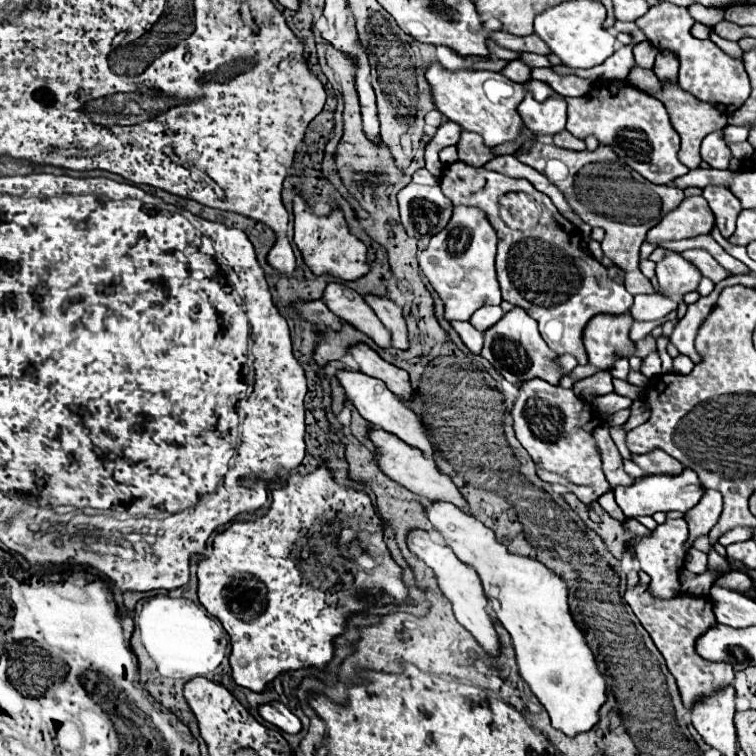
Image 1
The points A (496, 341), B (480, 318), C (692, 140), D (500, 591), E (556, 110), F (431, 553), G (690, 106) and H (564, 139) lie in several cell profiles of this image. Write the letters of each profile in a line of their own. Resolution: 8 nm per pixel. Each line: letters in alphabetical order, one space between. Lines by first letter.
A
B
C G
D
E
F
H

